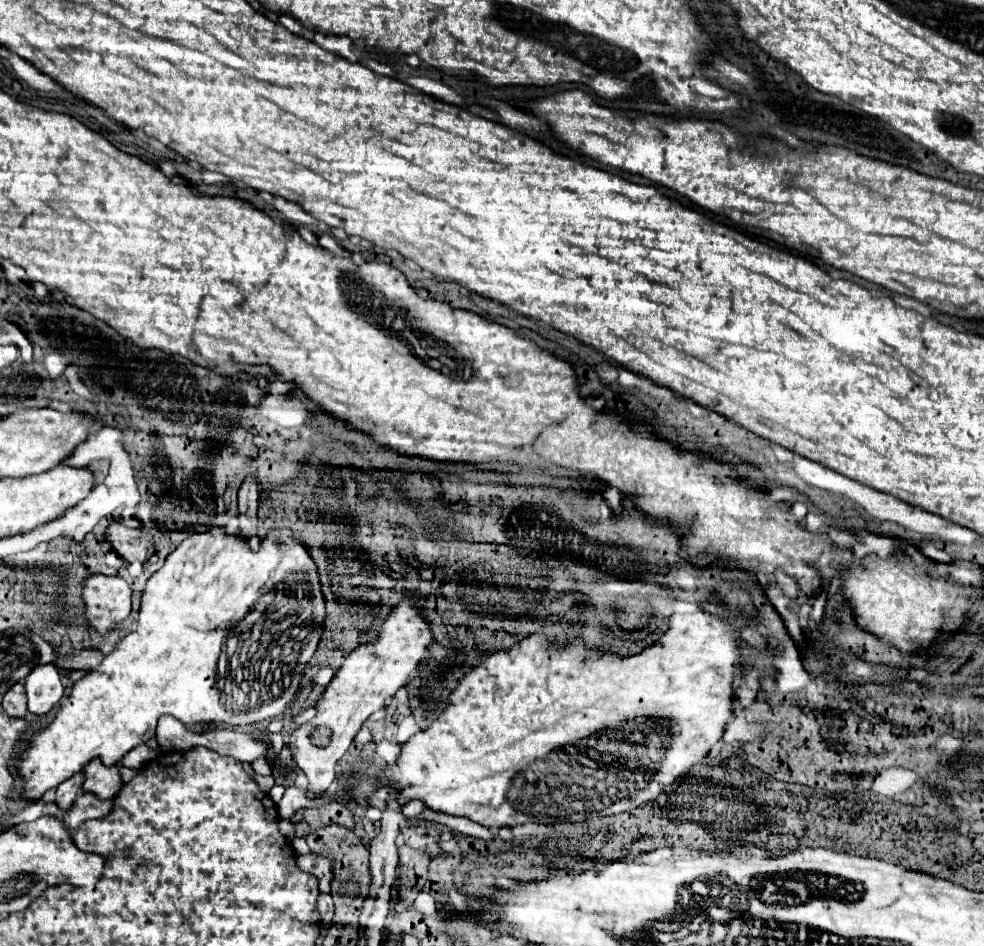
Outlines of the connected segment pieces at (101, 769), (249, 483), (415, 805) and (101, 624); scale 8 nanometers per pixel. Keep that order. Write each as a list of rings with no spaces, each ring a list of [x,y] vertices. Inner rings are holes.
[[[94,759],[84,767],[84,783],[82,783],[84,793],[94,793],[98,799],[106,801],[114,799],[114,795],[118,795],[120,789],[122,779],[116,765],[106,767],[100,763],[100,759]]]
[[[248,477],[246,483],[242,485],[240,489],[240,499],[252,499],[252,501],[240,501],[238,507],[258,507],[258,499],[260,499],[260,493],[258,493],[258,485],[254,481],[254,477]]]
[[[406,801],[406,803],[402,803],[402,813],[404,813],[404,817],[416,817],[416,815],[420,815],[424,809],[426,809],[426,807],[424,807],[420,801]]]
[[[92,575],[84,585],[84,601],[90,625],[106,635],[130,615],[132,589],[124,579]]]

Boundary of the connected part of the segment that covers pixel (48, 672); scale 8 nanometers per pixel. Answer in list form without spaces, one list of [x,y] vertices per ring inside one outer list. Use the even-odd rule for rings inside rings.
[[[40,665],[32,669],[26,677],[26,693],[28,711],[34,715],[46,715],[64,695],[58,669],[54,665]]]

